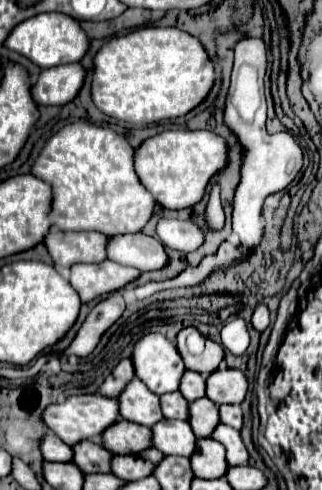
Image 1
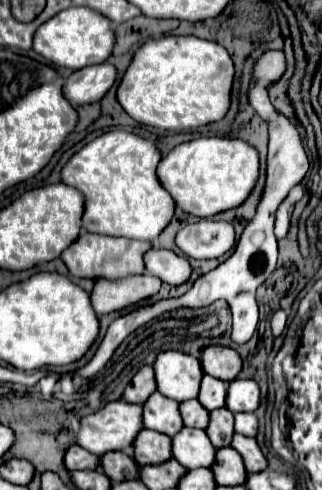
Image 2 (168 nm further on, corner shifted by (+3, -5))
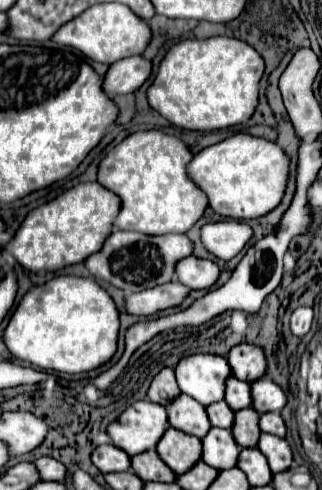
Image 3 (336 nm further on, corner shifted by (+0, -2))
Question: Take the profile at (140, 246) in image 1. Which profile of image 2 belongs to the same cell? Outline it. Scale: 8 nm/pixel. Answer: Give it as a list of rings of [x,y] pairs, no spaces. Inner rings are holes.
[[[151,248],[143,254],[143,262],[147,274],[153,274],[167,284],[175,284],[175,286],[183,284],[191,274],[189,262],[171,250]]]

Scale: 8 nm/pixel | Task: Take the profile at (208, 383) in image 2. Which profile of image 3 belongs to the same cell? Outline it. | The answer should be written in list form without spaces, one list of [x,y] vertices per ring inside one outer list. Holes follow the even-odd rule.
[[[230,377],[230,383],[226,385],[226,403],[230,403],[230,407],[234,407],[234,411],[250,407],[250,403],[252,403],[250,383]]]

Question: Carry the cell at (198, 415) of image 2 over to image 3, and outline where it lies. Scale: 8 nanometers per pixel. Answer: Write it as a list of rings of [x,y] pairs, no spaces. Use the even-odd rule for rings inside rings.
[[[226,401],[222,403],[214,403],[210,407],[206,407],[208,413],[210,413],[210,423],[214,427],[224,427],[224,429],[232,429],[234,427],[234,413]]]

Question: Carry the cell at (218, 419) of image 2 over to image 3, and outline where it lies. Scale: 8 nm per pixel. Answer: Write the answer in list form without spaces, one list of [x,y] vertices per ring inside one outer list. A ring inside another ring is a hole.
[[[252,407],[238,411],[238,427],[234,427],[232,435],[238,439],[240,447],[256,447],[260,439],[260,425],[258,425],[260,413],[256,413]]]

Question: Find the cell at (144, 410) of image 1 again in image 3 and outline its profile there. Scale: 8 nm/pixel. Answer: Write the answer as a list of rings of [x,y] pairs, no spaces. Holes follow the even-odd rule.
[[[180,395],[174,401],[174,405],[170,403],[166,409],[170,411],[170,425],[180,431],[188,431],[190,435],[204,437],[212,429],[206,407],[196,399],[192,399],[190,395]]]

